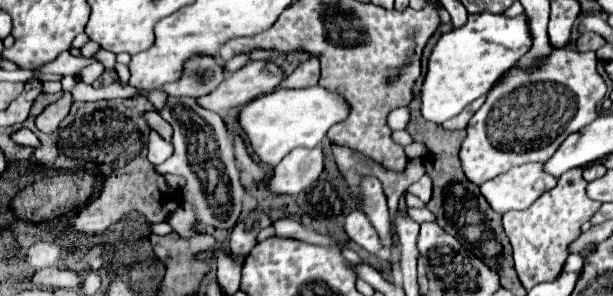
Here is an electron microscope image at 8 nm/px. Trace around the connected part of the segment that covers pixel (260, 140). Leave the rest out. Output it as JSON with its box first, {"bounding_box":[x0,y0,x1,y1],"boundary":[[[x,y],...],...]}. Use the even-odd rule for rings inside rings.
{"bounding_box":[237,86,349,166],"boundary":[[[311,86],[303,90],[277,88],[251,100],[237,116],[237,124],[247,134],[253,152],[261,164],[275,166],[293,148],[315,148],[327,134],[327,130],[347,116],[349,108],[339,94],[327,92],[323,86]]]}

